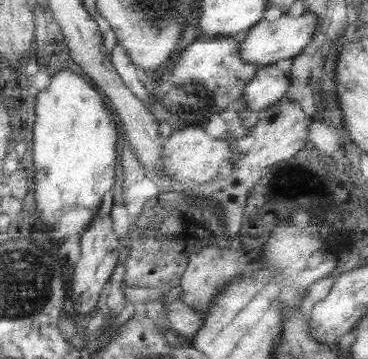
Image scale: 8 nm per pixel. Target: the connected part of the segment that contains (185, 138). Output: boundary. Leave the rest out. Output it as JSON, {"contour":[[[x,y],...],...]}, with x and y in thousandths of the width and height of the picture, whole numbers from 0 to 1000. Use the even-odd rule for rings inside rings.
{"contour":[[[557,348],[497,351],[451,390],[443,465],[451,485],[478,507],[473,535],[500,535],[587,504],[598,493],[598,462],[625,448],[636,432],[641,432],[639,398],[576,384]]]}

